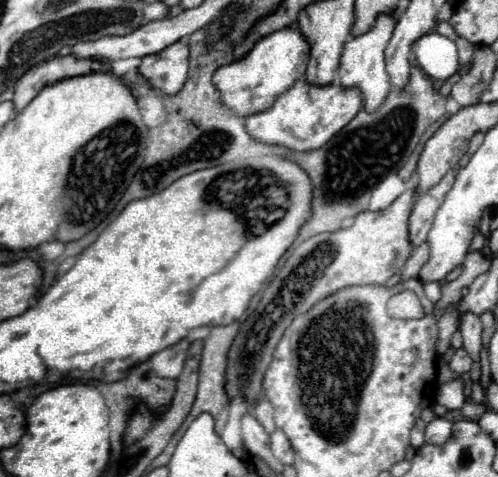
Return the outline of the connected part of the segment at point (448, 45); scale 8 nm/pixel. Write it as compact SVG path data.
M428 32L418 38L412 44L412 54L432 80L448 80L458 70L456 44L438 32Z

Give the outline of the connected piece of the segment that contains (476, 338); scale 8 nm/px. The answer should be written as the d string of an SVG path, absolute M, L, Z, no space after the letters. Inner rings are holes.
M462 312L460 316L460 332L464 338L464 350L474 358L474 370L470 372L472 380L480 378L480 362L478 362L478 354L482 350L482 322L480 316L476 316L474 312Z

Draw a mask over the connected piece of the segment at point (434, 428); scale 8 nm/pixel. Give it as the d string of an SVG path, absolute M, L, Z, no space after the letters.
M436 416L426 428L426 442L428 444L444 444L444 440L448 440L450 434L452 434L452 422L442 416Z

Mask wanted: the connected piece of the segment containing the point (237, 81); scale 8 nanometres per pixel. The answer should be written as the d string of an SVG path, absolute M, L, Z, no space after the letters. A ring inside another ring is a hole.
M288 26L260 38L246 56L226 66L220 66L214 72L212 82L220 90L224 110L236 116L248 116L270 108L272 102L282 92L286 92L296 80L304 78L306 66L308 66L308 40L304 40L302 32L296 26Z

